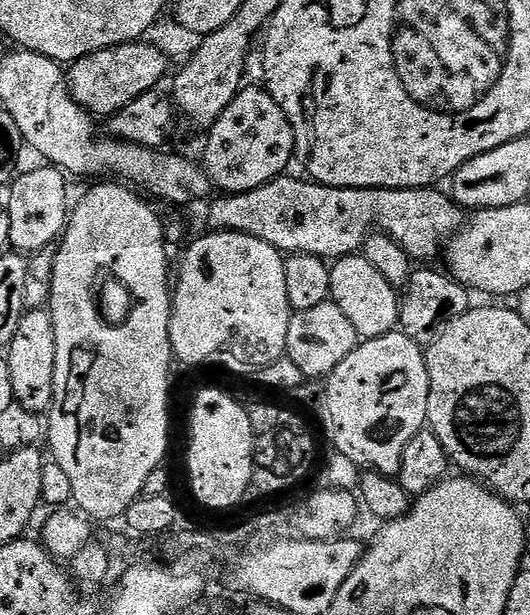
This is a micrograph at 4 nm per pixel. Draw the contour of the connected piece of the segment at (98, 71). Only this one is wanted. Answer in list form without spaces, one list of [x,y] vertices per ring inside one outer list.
[[[144,41],[124,43],[93,55],[77,59],[67,72],[68,88],[78,105],[93,116],[111,117],[118,109],[130,105],[134,97],[153,90],[168,71],[170,59]]]

